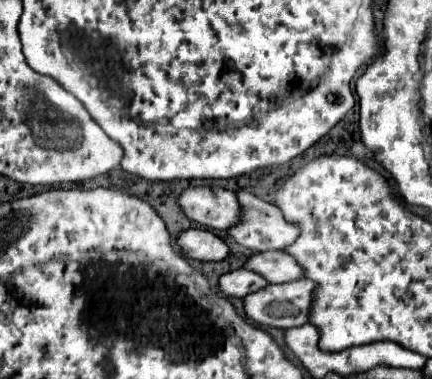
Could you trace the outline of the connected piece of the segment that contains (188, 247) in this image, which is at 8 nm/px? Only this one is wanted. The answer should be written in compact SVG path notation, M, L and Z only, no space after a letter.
M199 228L181 230L177 236L177 246L185 256L199 262L217 262L229 256L229 248L221 238Z

